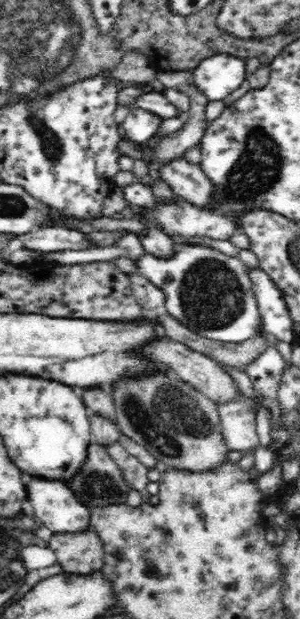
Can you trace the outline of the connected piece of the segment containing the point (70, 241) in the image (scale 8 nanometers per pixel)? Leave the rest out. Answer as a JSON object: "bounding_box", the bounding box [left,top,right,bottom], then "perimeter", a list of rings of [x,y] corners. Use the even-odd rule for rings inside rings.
{"bounding_box":[17,227,101,253],"perimeter":[[[44,227],[44,229],[19,235],[17,238],[24,243],[24,247],[46,251],[46,253],[66,251],[66,249],[76,251],[101,247],[91,241],[86,234],[64,229],[64,227]]]}

